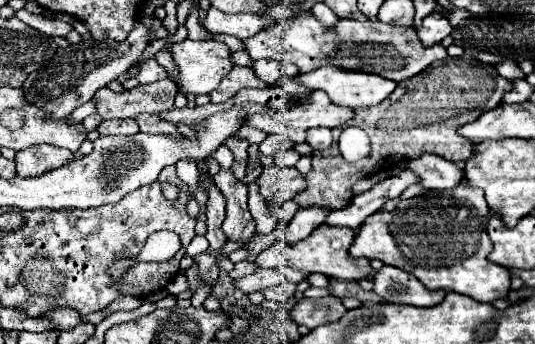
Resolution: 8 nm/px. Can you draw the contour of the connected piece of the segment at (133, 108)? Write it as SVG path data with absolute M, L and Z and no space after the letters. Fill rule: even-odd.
M162 79L150 85L138 85L136 89L116 93L108 87L102 87L94 95L96 113L106 119L126 119L140 113L156 113L166 111L168 107L174 107L176 97L176 85L172 79Z

